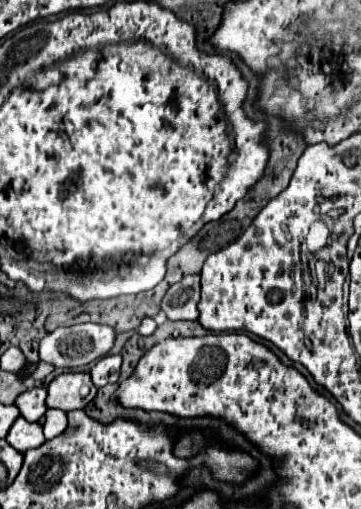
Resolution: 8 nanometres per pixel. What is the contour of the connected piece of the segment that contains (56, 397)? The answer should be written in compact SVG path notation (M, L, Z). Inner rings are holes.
M68 371L58 375L48 385L46 405L62 409L62 411L84 409L94 399L94 395L96 395L96 387L90 379L90 373Z

